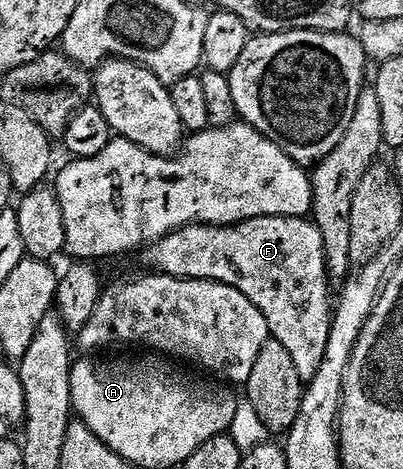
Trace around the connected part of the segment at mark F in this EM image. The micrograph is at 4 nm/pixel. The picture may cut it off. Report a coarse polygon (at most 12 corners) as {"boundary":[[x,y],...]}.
{"boundary":[[313,219],[190,224],[147,269],[232,286],[303,382],[328,350],[332,277]]}

